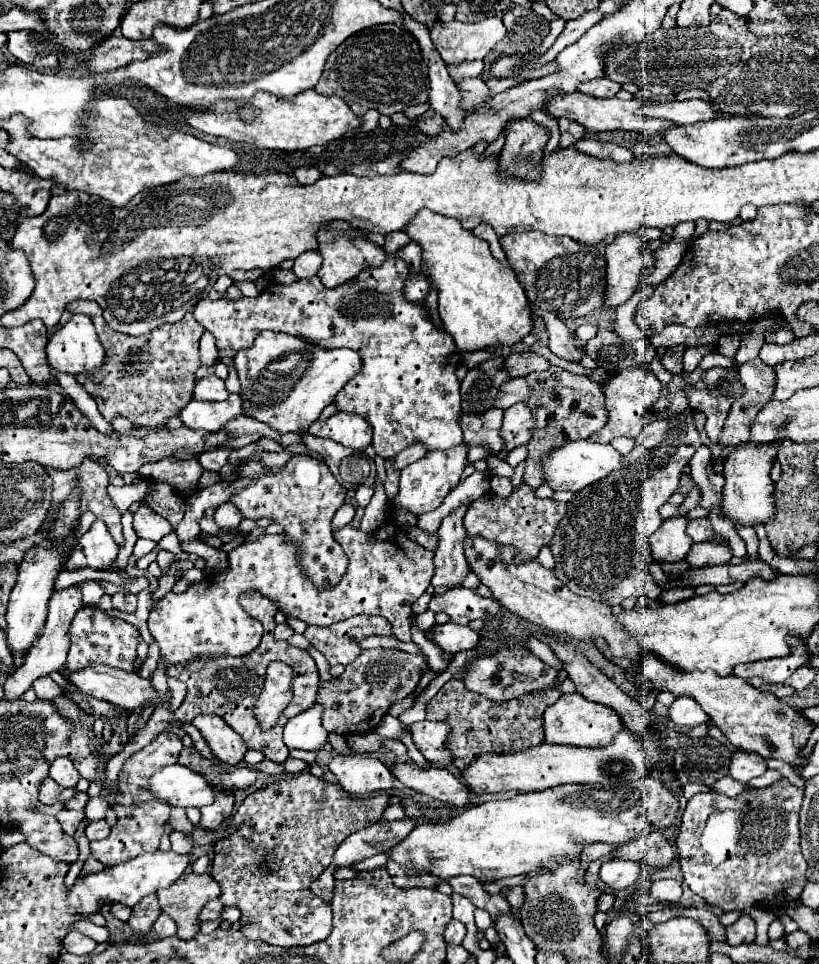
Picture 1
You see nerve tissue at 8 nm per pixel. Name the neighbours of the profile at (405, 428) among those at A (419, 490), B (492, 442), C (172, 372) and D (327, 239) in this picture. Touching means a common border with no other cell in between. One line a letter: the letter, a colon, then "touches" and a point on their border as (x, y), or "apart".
A: touches (444, 449)
B: touches (461, 426)
C: touches (197, 320)
D: touches (351, 278)

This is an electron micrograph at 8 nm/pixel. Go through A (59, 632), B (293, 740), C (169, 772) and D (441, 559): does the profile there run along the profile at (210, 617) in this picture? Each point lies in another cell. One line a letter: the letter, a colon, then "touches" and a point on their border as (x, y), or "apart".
A: apart
B: apart
C: apart
D: touches (434, 567)

